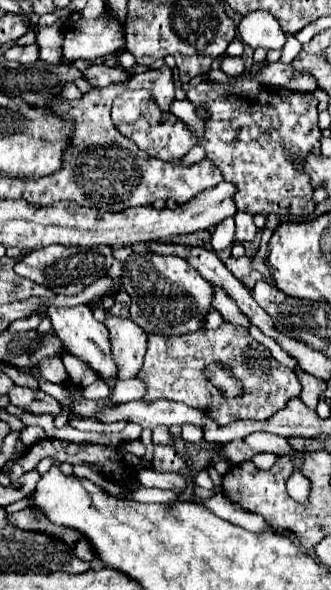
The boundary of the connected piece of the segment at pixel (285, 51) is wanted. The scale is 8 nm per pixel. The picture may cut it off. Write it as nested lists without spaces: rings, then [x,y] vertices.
[[[285,32],[287,41],[282,49],[282,56],[280,61],[282,63],[291,63],[291,61],[297,56],[302,49],[302,44],[295,38],[295,35],[291,32]]]

